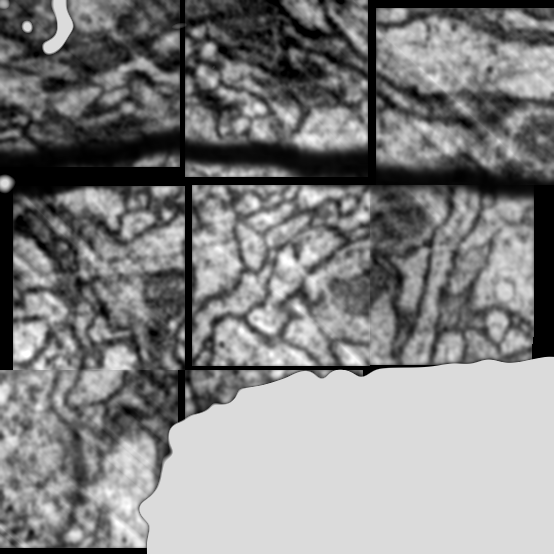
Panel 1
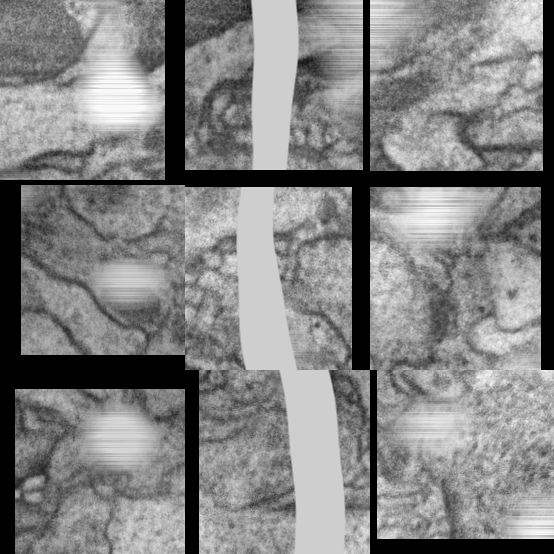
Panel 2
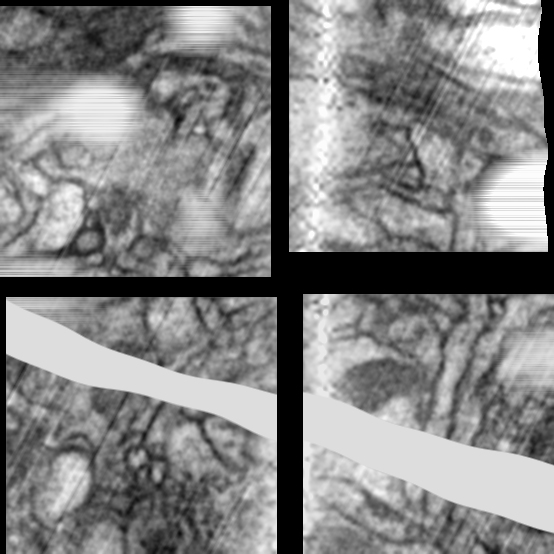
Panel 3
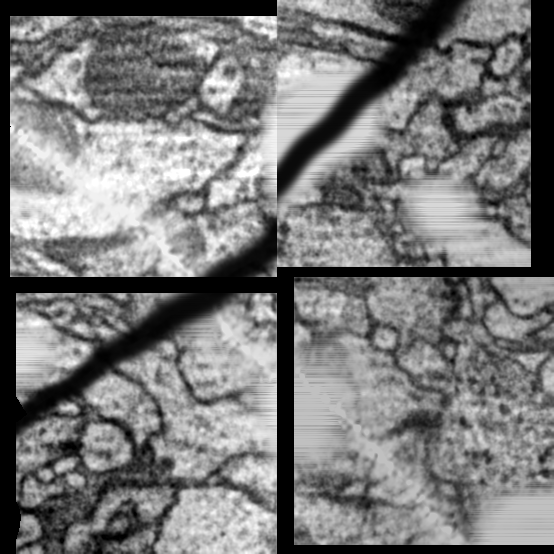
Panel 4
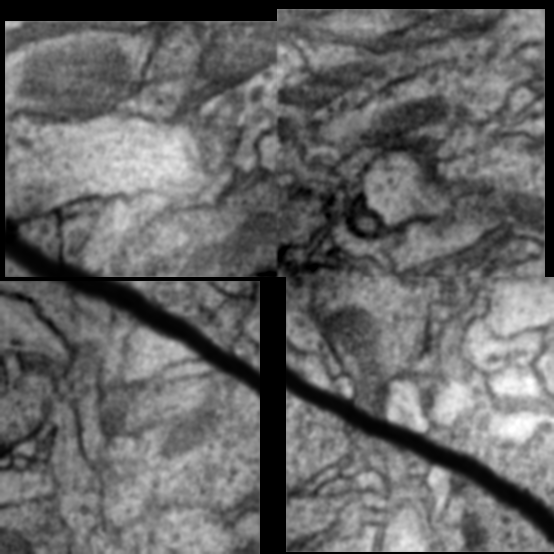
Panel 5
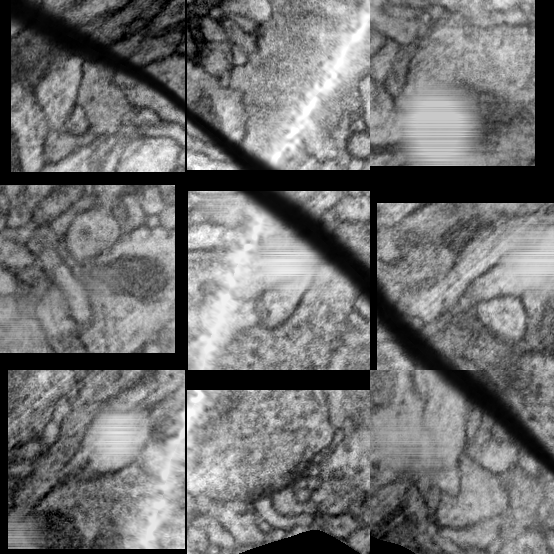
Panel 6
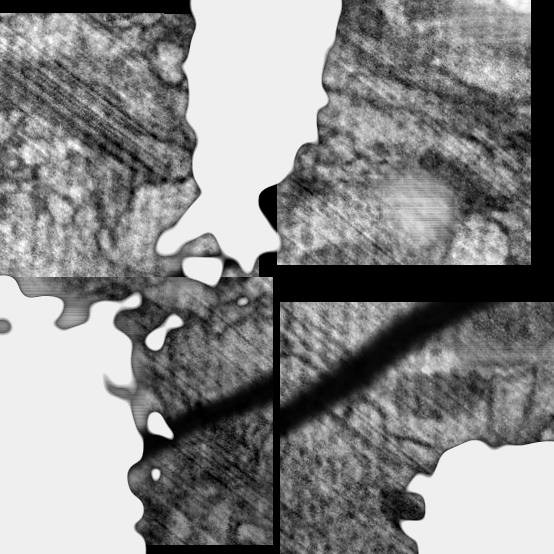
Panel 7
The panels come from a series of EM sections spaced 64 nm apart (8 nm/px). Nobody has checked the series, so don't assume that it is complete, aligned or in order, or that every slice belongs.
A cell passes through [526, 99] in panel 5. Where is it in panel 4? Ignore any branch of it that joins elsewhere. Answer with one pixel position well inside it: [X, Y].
[507, 55]

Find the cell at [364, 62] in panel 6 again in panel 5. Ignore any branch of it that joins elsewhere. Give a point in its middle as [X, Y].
[257, 229]

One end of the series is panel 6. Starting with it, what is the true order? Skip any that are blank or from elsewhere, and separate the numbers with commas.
6, 3, 1, 7, 5, 2, 4

